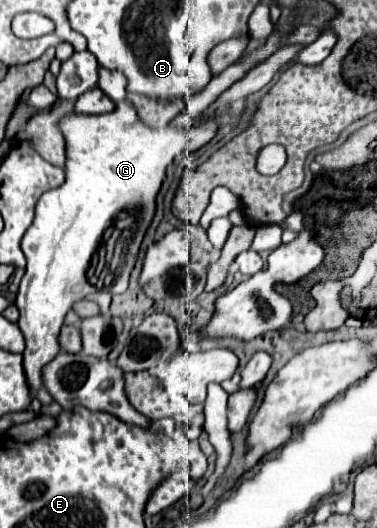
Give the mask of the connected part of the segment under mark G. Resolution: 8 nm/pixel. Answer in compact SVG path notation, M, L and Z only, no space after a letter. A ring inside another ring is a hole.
M124 101L118 103L112 113L72 113L60 121L60 129L66 137L66 181L60 187L44 193L36 203L34 223L22 239L22 251L26 255L28 265L20 283L20 291L16 295L16 307L20 309L18 327L26 337L26 349L22 353L24 373L32 397L36 397L38 389L44 387L44 365L62 351L58 337L64 325L64 317L74 307L74 303L96 291L106 289L108 293L118 295L128 289L130 273L136 265L140 245L156 213L156 197L166 179L168 165L186 149L198 151L200 147L210 143L222 129L236 129L242 113L244 107L224 107L208 117L194 119L190 129L178 129L172 125L150 127L138 117L134 105L130 101Z

